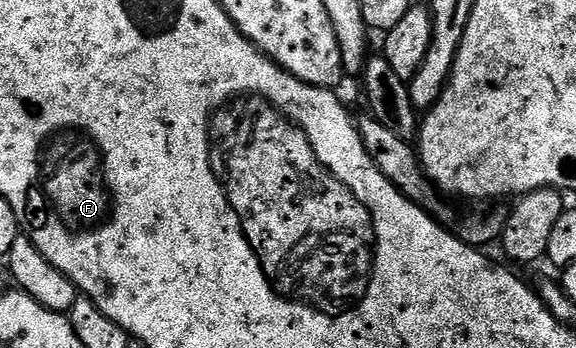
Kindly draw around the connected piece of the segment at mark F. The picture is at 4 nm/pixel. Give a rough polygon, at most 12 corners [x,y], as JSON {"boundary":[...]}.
{"boundary":[[86,126],[38,138],[30,214],[66,238],[102,234],[118,198]]}

